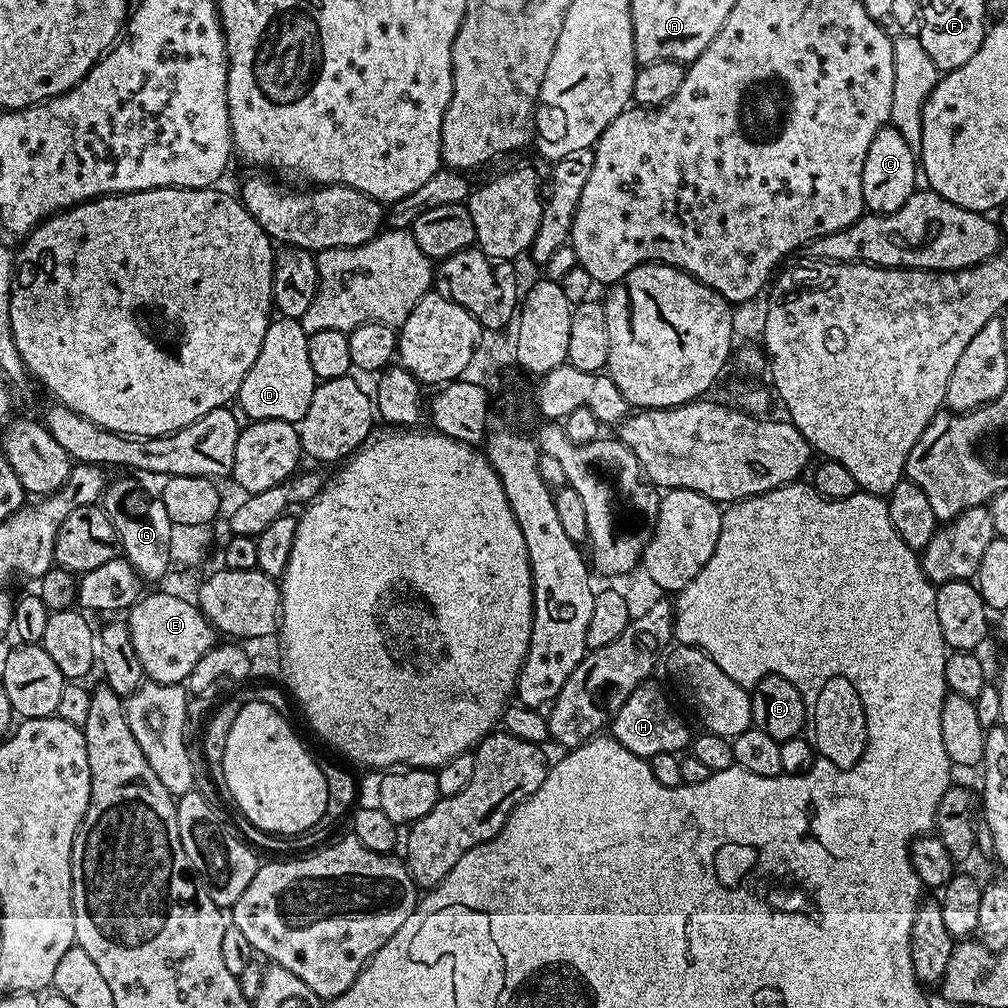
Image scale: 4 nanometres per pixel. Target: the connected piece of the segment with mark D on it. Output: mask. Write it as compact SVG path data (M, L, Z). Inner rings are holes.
M280 316L269 323L266 338L262 338L262 350L258 350L254 366L250 366L246 378L242 378L238 393L239 411L244 411L249 421L281 420L299 425L300 420L306 418L317 383L314 369L310 367L308 332L302 330L299 319Z

